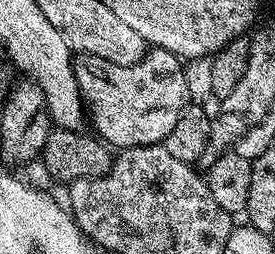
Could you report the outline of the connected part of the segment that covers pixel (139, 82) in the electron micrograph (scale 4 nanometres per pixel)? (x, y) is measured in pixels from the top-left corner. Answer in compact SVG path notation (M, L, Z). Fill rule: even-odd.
M153 47L142 59L130 66L114 66L114 62L106 62L106 58L80 54L75 57L74 67L76 84L84 98L90 124L92 120L96 127L95 135L116 150L163 142L166 134L170 134L170 129L174 127L174 122L178 122L178 114L182 114L184 105L189 103L181 57L167 52L165 48Z

